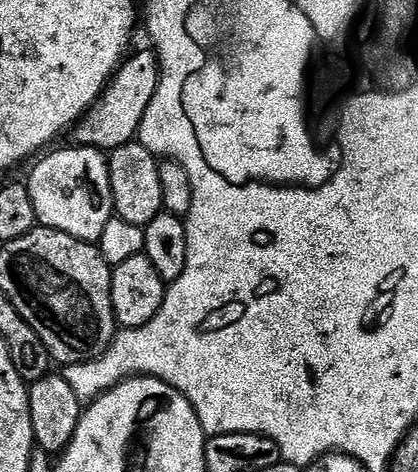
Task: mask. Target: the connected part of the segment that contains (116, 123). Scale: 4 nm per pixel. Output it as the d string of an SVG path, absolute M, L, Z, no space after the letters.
M153 48L142 49L135 57L133 55L127 56L114 72L114 76L110 78L105 91L98 96L97 103L74 126L72 130L72 136L74 136L73 144L78 147L103 151L119 149L122 145L131 144L137 138L138 128L144 119L144 111L148 111L148 103L152 103L152 99L156 95L156 87L161 74L162 71L158 67L158 55Z

